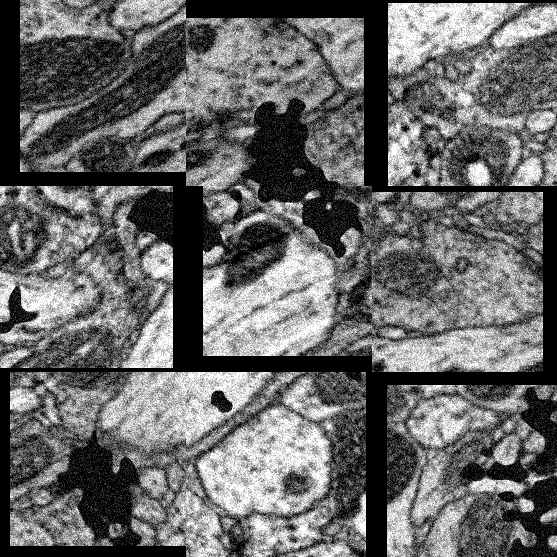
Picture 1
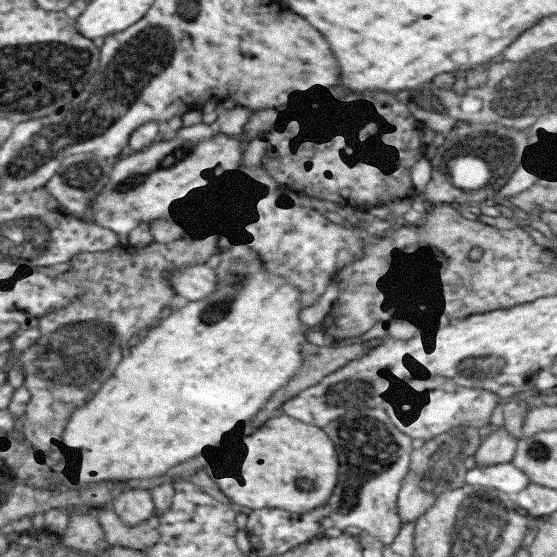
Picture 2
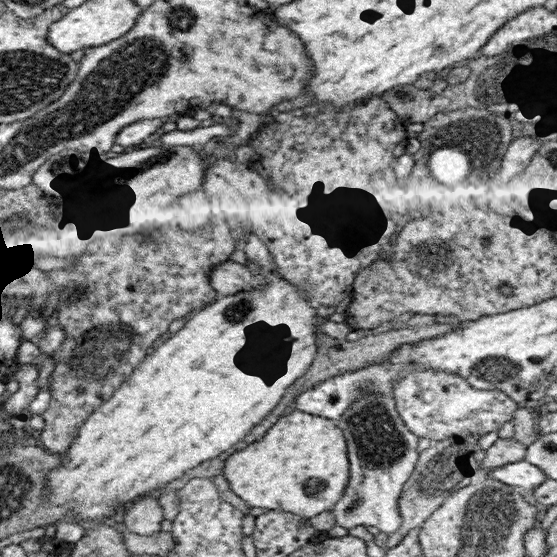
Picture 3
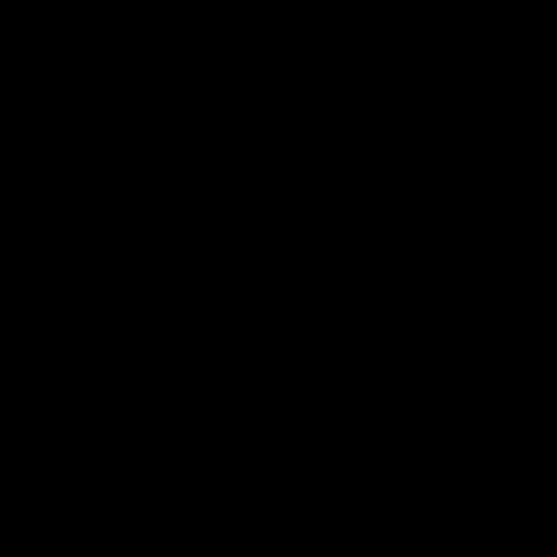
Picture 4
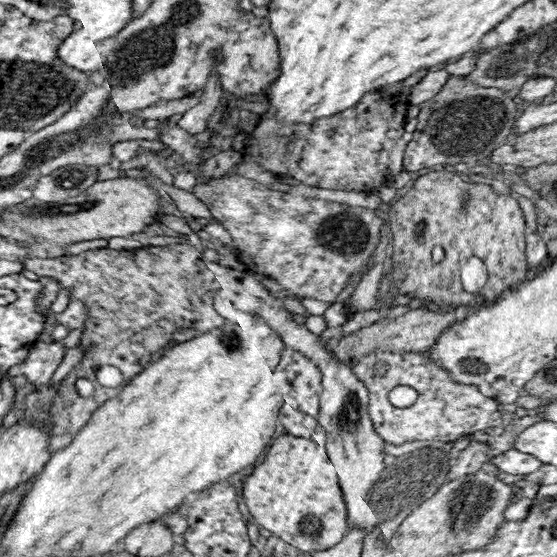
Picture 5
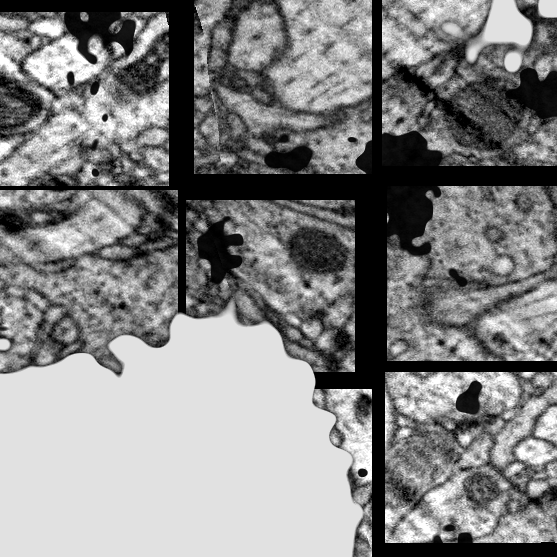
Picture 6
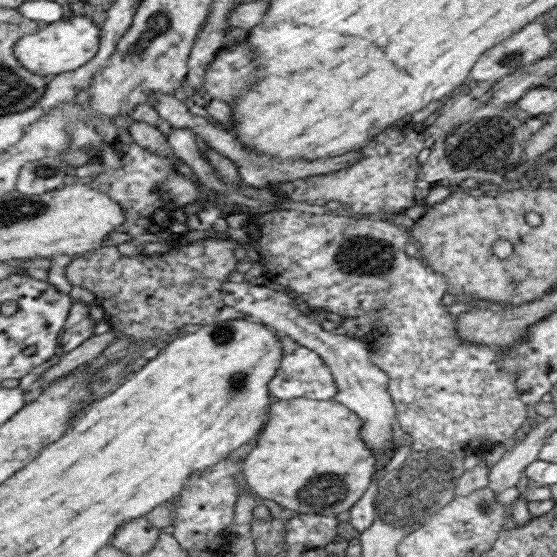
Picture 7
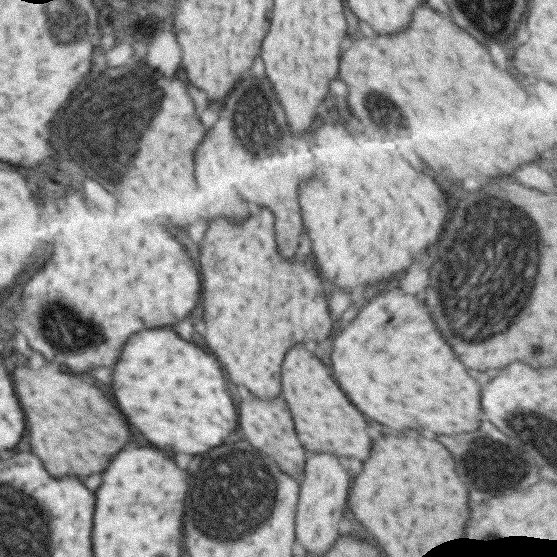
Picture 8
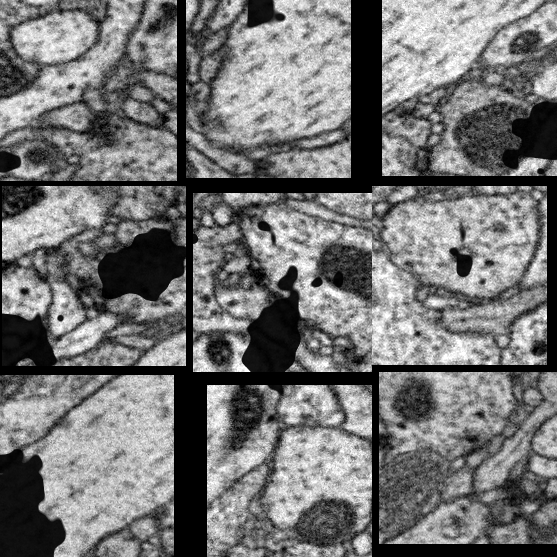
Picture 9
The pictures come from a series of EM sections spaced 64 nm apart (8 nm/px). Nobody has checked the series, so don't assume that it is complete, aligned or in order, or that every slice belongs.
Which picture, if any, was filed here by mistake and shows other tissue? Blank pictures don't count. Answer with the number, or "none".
8

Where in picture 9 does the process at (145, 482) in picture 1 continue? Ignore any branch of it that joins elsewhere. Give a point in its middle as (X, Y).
(118, 550)

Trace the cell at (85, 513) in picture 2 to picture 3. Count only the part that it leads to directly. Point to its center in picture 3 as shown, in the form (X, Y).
(102, 545)

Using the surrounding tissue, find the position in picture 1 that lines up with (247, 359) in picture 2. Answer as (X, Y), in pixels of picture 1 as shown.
(270, 326)

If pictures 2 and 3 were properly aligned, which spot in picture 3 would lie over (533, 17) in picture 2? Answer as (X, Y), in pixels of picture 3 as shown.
(513, 9)

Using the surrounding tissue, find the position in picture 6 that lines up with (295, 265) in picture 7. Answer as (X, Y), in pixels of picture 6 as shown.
(252, 260)

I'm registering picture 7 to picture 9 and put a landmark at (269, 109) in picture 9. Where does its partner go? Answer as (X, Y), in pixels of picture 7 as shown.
(291, 133)

